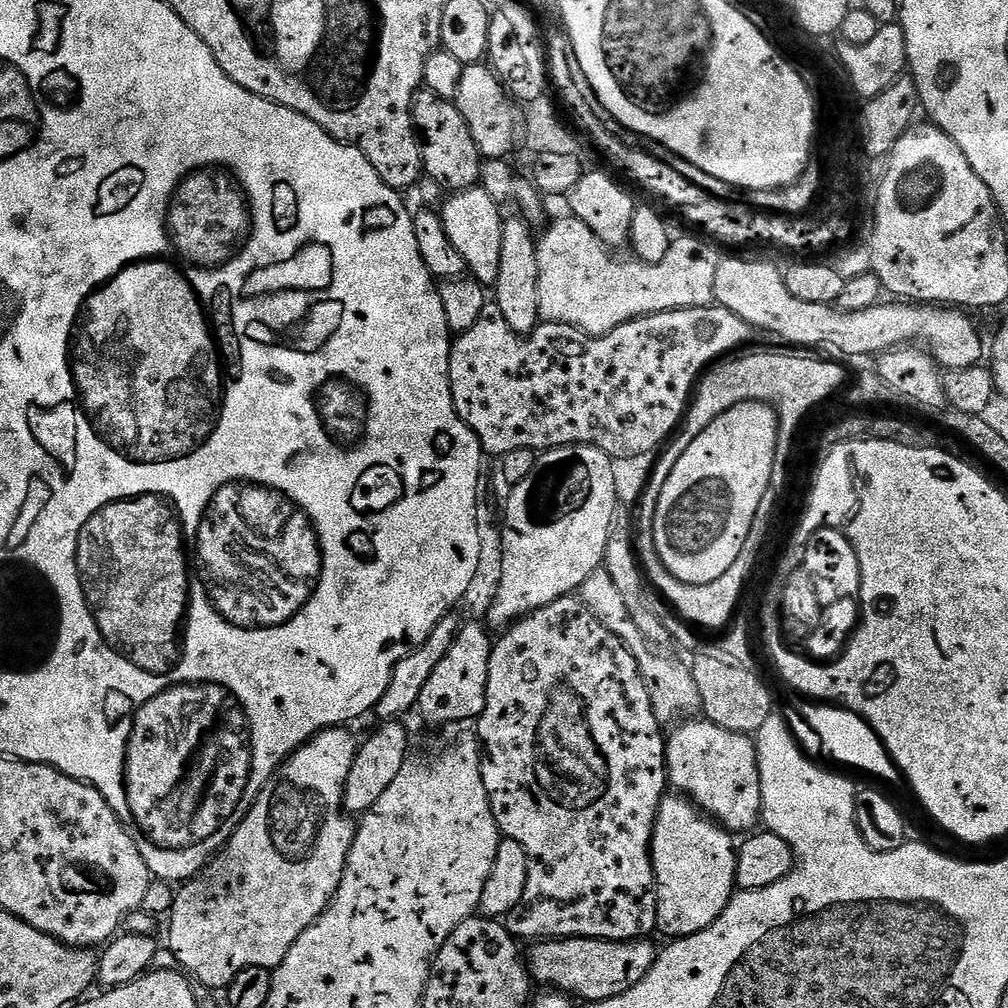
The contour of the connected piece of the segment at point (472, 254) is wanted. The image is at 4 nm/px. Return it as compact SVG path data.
M481 186L466 188L449 195L442 204L446 234L454 242L454 250L462 254L468 272L485 286L495 285L498 265L502 262L502 226L504 216L499 203Z

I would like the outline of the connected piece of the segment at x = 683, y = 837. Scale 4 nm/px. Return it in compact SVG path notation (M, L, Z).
M679 794L665 795L652 831L652 865L656 875L656 926L668 938L706 930L726 910L736 888L737 845L719 824L706 818Z

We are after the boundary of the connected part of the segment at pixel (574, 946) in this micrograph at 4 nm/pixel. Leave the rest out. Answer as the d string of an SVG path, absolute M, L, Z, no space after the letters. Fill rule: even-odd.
M575 936L569 940L544 938L531 945L530 976L537 985L544 984L540 986L547 986L557 992L566 992L573 998L581 996L582 999L589 1000L589 1002L609 1000L638 986L638 982L642 982L642 978L646 978L646 974L650 974L650 966L654 966L658 955L657 945L652 945L652 942L648 938L638 940L595 940L581 936Z

